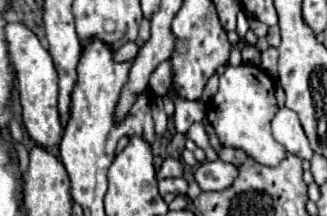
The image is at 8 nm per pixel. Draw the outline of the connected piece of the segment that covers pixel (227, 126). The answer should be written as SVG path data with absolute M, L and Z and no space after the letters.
M243 63L239 67L227 65L219 81L219 91L207 109L207 119L225 147L243 149L261 165L275 167L287 153L285 147L281 147L281 143L277 143L271 135L271 119L277 111L279 107L273 97L273 79L267 77L259 67Z

